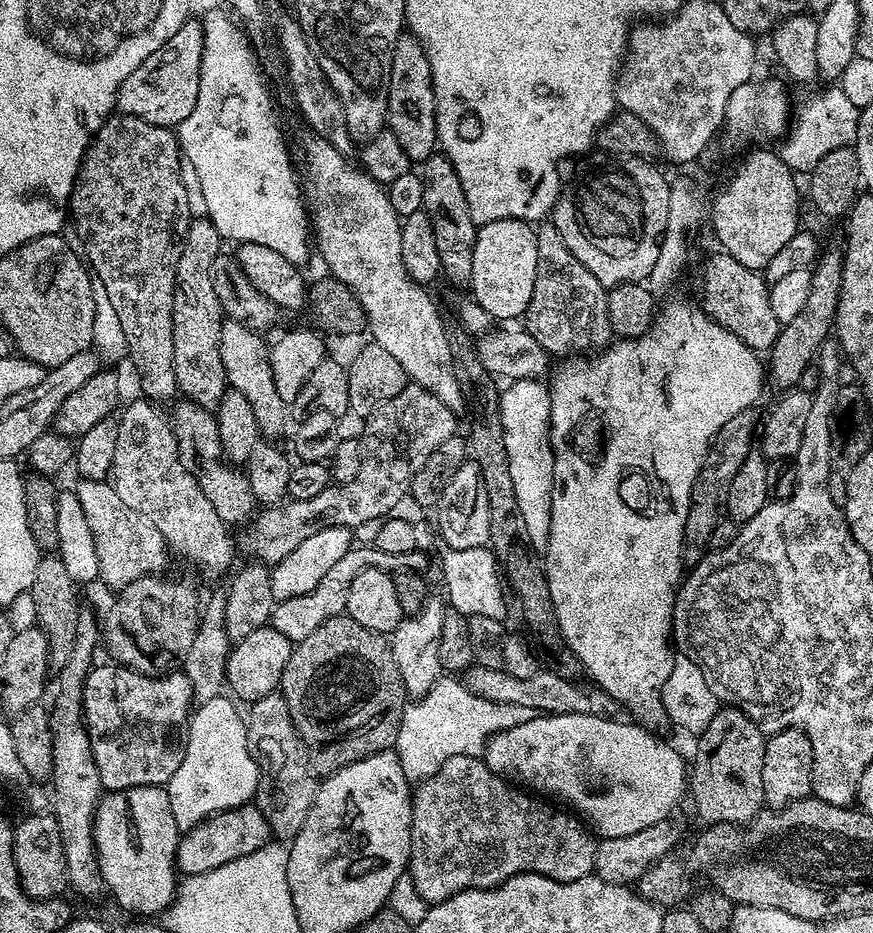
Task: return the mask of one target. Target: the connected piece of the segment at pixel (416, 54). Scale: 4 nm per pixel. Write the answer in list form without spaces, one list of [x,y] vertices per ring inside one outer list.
[[[407,30],[401,32],[396,39],[392,51],[386,128],[394,134],[394,138],[398,138],[402,150],[406,150],[406,158],[409,162],[429,160],[437,151],[436,99],[430,74],[430,62],[418,38]]]

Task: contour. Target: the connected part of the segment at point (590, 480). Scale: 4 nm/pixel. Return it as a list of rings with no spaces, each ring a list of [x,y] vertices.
[[[672,300],[665,308],[663,305],[663,307],[657,311],[652,325],[650,325],[642,335],[617,339],[615,342],[609,343],[603,350],[597,351],[592,355],[573,354],[561,359],[559,361],[561,364],[558,365],[557,368],[555,365],[554,371],[550,376],[550,383],[547,385],[548,393],[552,399],[552,405],[550,406],[550,432],[552,434],[552,453],[554,454],[554,478],[552,479],[552,505],[550,506],[550,542],[542,549],[542,559],[544,562],[546,582],[550,586],[550,602],[554,602],[554,614],[558,618],[560,636],[564,639],[564,644],[570,646],[570,650],[574,650],[574,654],[582,662],[584,672],[586,676],[589,676],[587,679],[591,681],[595,687],[606,690],[606,694],[610,694],[610,698],[617,700],[625,713],[633,712],[633,714],[637,716],[633,717],[635,717],[641,725],[647,726],[652,730],[658,729],[659,724],[662,723],[663,720],[666,720],[666,697],[664,687],[672,673],[672,662],[674,659],[674,648],[670,643],[670,637],[672,635],[672,611],[676,605],[676,593],[682,583],[682,572],[680,576],[680,568],[682,569],[686,514],[690,510],[692,487],[698,478],[700,467],[708,453],[708,447],[711,446],[712,439],[718,434],[718,430],[722,430],[722,426],[726,426],[726,422],[730,422],[730,418],[734,418],[734,414],[753,407],[753,405],[757,403],[755,400],[759,398],[760,391],[766,388],[766,368],[762,360],[760,364],[760,360],[761,357],[753,352],[750,346],[746,346],[746,342],[742,342],[737,336],[732,334],[730,330],[726,330],[722,327],[717,320],[713,320],[699,303],[691,304],[688,300]]]

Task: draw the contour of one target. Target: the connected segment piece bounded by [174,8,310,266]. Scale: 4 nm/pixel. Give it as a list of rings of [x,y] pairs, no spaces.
[[[212,8],[202,16],[204,25],[204,50],[202,70],[198,82],[198,102],[190,118],[183,120],[175,129],[183,159],[198,174],[202,182],[202,198],[206,198],[207,219],[225,240],[236,240],[245,244],[270,246],[278,250],[282,258],[297,266],[304,266],[310,248],[310,226],[302,212],[302,188],[296,185],[298,172],[292,169],[288,148],[284,145],[284,132],[276,121],[272,109],[272,96],[264,85],[264,76],[256,65],[256,58],[248,49],[248,42],[240,33],[237,21],[227,16],[220,8]]]

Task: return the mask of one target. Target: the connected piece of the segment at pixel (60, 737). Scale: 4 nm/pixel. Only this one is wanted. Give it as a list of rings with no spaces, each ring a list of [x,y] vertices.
[[[88,610],[81,611],[77,618],[78,626],[76,627],[76,637],[70,645],[72,652],[68,656],[68,661],[60,668],[60,689],[56,692],[56,701],[50,704],[52,734],[53,734],[53,768],[50,777],[50,785],[52,784],[52,800],[50,796],[50,811],[56,817],[58,822],[58,830],[62,834],[62,850],[66,854],[66,874],[68,875],[68,888],[76,891],[80,896],[96,896],[99,892],[105,891],[104,879],[100,873],[98,866],[98,858],[96,857],[96,847],[94,846],[94,834],[92,827],[94,826],[93,814],[96,812],[96,803],[102,795],[102,785],[100,775],[98,774],[98,766],[94,762],[94,754],[90,746],[90,738],[88,732],[84,728],[84,683],[88,677],[88,673],[94,667],[94,659],[92,655],[96,652],[96,644],[101,643],[102,632],[92,621],[92,616]]]

